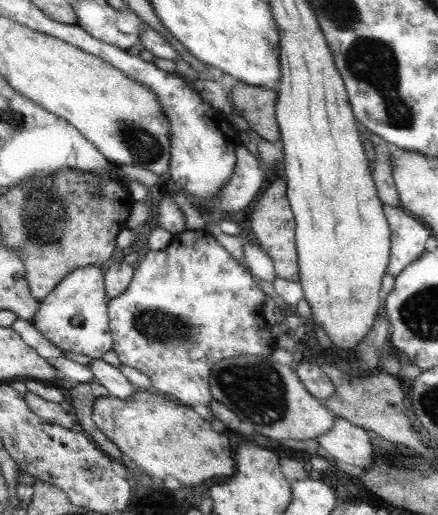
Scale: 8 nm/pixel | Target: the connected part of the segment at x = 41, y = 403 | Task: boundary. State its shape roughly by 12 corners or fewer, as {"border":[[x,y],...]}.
{"border":[[27,390],[29,411],[46,423],[81,430],[75,414]]}

